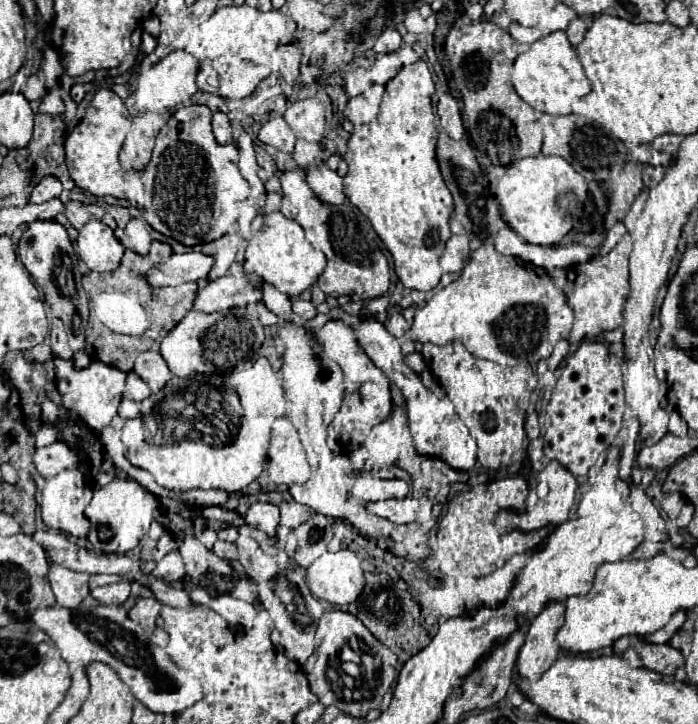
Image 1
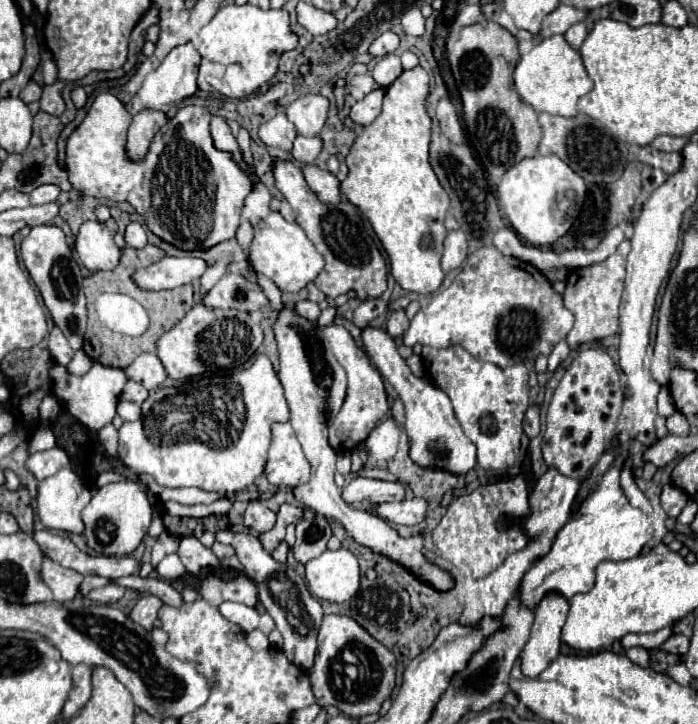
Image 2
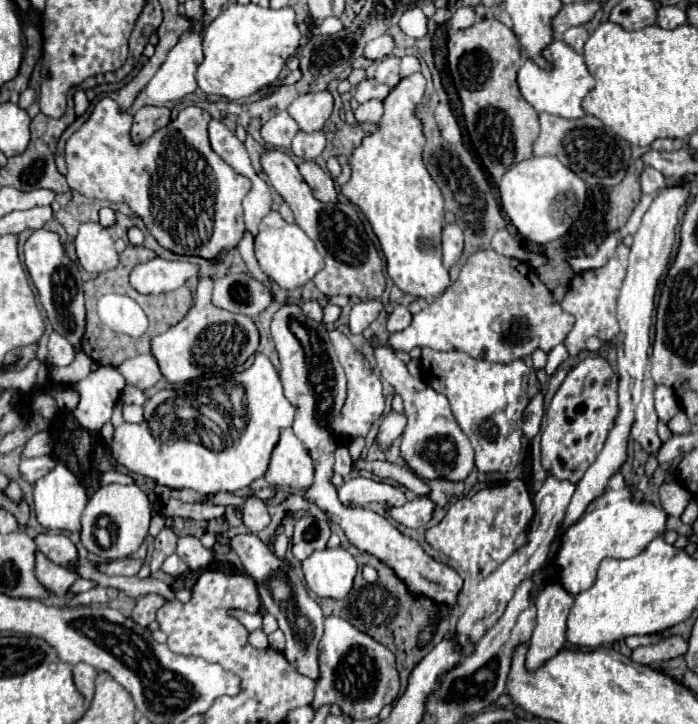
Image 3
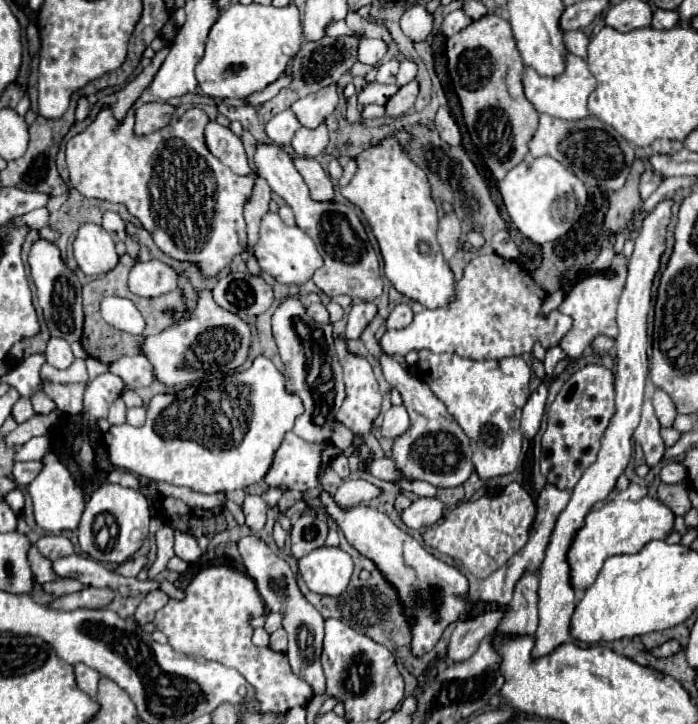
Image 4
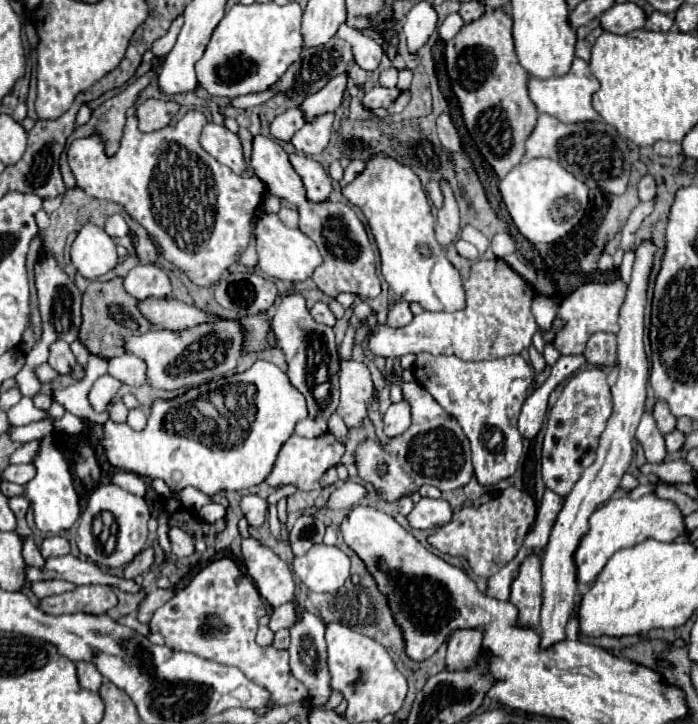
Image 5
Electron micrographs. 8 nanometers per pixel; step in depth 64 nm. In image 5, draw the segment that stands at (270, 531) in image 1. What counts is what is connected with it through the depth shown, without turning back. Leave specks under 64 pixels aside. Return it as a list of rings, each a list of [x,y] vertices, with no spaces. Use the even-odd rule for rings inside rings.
[[[246,494],[240,502],[240,508],[252,528],[260,528],[264,524],[264,516],[268,510],[268,502],[264,498],[254,496],[254,494]]]

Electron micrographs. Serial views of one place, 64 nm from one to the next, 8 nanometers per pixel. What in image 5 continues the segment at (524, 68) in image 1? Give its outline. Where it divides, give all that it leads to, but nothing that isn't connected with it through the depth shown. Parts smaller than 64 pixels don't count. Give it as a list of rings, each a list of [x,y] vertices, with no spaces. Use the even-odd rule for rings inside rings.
[[[574,58],[572,62],[572,68],[566,76],[560,76],[560,78],[548,78],[548,80],[540,80],[540,78],[534,78],[530,76],[528,80],[528,94],[530,94],[530,100],[536,104],[538,112],[546,112],[558,120],[564,120],[564,122],[580,122],[580,120],[600,120],[600,116],[592,110],[592,94],[600,88],[600,82],[592,76],[590,68],[588,68],[588,62],[580,60],[580,58]]]

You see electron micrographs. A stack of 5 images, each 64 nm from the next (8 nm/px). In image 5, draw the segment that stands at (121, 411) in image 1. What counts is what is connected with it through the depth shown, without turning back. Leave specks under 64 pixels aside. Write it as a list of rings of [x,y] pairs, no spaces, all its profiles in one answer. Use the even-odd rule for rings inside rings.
[[[130,410],[127,417],[129,426],[137,431],[141,431],[147,424],[147,416],[137,410]]]

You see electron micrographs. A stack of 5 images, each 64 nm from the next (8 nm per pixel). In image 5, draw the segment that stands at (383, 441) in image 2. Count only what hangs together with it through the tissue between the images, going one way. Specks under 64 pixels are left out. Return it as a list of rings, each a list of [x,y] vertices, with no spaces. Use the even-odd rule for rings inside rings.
[[[406,400],[392,404],[384,414],[384,432],[388,438],[400,436],[410,426],[410,406]]]

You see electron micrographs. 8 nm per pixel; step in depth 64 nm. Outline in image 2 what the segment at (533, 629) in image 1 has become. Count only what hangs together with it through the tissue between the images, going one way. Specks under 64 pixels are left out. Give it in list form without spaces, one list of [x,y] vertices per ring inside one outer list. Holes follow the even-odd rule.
[[[546,596],[536,606],[536,618],[530,638],[520,654],[522,674],[536,678],[560,654],[560,630],[566,622],[568,600],[562,596]]]

